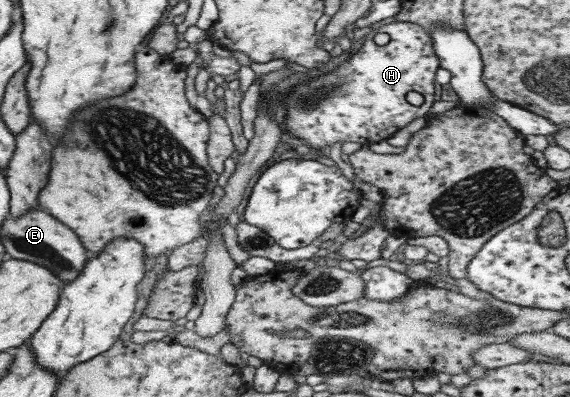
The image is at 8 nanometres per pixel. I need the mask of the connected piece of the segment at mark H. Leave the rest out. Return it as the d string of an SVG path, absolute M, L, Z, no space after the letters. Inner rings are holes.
M395 21L368 29L359 49L336 70L310 81L296 82L287 94L276 99L284 103L284 129L314 148L330 147L333 142L368 145L385 140L428 112L434 102L432 81L438 68L439 60L432 49L430 33L424 27ZM376 32L388 34L388 42L382 46L375 44L372 37ZM410 90L422 95L422 104L413 106L405 100Z

